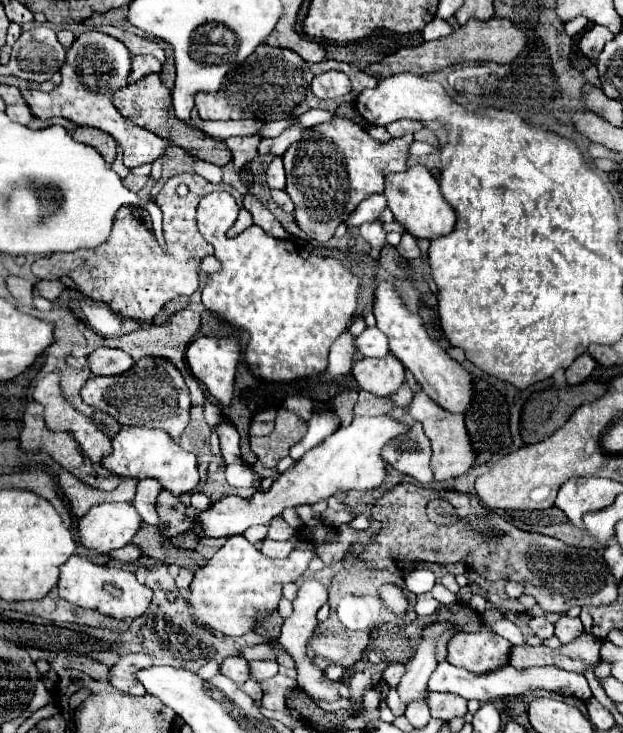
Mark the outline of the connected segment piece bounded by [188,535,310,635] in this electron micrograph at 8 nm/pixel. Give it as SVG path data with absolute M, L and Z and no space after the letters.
M242 535L228 537L224 547L218 549L218 553L206 563L206 567L200 567L196 571L194 581L190 585L190 597L188 597L190 611L200 625L206 625L224 635L244 635L258 625L258 621L260 621L258 615L262 611L272 611L278 607L278 601L283 597L284 583L296 582L299 575L306 571L308 563L310 563L310 551L296 549L296 551L292 551L292 555L288 559L270 559L264 557L250 541L246 541L246 537L242 537Z

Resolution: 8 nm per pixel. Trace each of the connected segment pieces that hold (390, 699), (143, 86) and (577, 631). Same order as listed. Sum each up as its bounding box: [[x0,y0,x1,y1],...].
[[386,688,405,717],[114,73,232,167],[556,615,584,645]]

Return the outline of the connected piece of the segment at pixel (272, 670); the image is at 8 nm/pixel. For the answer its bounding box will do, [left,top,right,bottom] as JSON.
[250,659,278,681]

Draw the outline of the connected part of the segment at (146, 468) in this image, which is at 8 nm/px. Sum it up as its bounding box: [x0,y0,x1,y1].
[104,427,198,495]

